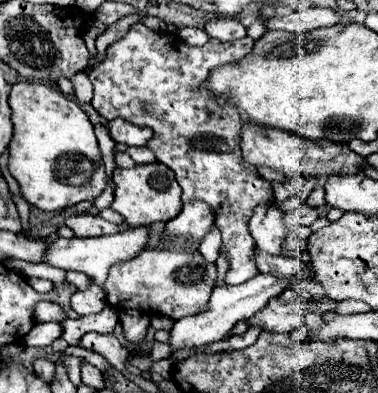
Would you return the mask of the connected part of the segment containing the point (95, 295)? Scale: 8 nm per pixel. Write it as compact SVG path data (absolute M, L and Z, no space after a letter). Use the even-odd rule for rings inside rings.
M90 280L90 286L86 290L78 290L72 296L72 308L78 312L78 316L86 316L86 314L98 314L104 308L106 294L104 290L94 284L94 280Z

